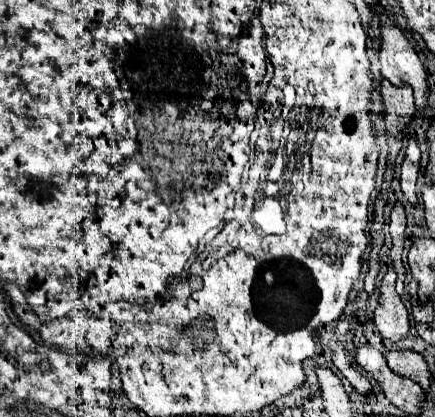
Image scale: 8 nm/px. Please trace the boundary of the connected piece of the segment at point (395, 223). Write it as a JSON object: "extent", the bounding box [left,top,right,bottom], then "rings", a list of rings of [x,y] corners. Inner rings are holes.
{"extent":[389,202,406,297],"rings":[[[397,202],[392,208],[390,219],[391,222],[389,223],[389,230],[392,237],[390,259],[393,264],[393,268],[395,268],[397,275],[399,275],[396,280],[396,291],[401,297],[403,297],[405,294],[405,269],[403,267],[401,256],[406,238],[406,213],[404,206],[400,202]]]}

